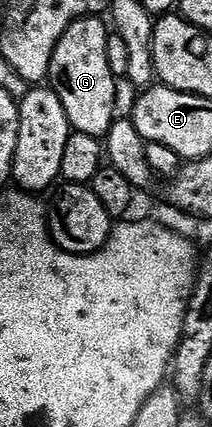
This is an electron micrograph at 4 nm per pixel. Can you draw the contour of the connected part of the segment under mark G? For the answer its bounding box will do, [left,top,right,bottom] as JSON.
[48,17,119,139]

